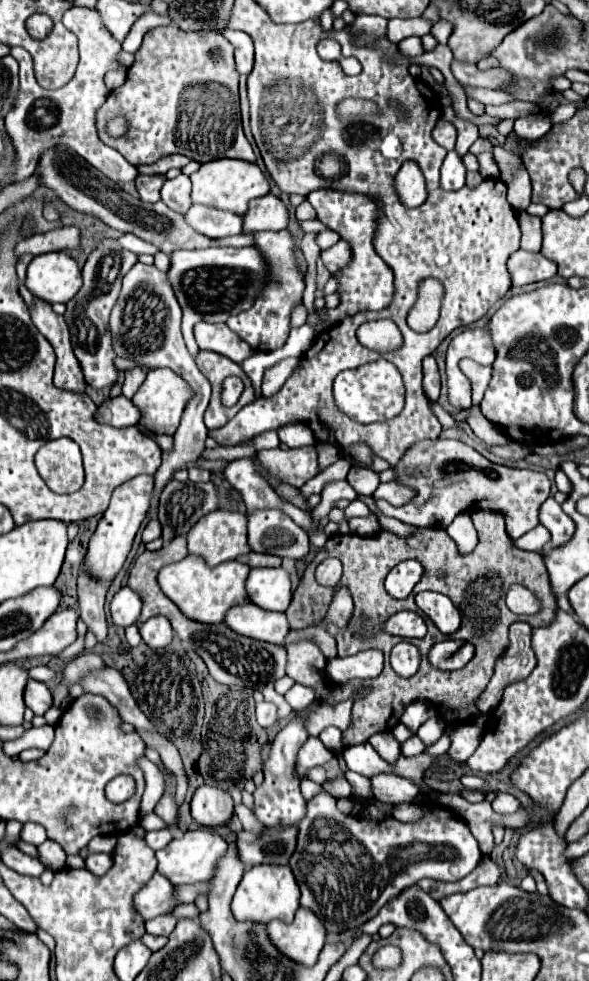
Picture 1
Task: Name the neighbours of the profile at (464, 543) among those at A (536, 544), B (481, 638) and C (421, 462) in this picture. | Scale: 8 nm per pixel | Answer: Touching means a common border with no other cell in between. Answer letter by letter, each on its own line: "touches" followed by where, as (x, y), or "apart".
A: apart
B: touches (457, 545)
C: touches (456, 516)

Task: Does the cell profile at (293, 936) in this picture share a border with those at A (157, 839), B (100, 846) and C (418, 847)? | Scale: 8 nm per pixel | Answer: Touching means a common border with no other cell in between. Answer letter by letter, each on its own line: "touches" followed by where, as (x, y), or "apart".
A: apart
B: apart
C: touches (317, 918)

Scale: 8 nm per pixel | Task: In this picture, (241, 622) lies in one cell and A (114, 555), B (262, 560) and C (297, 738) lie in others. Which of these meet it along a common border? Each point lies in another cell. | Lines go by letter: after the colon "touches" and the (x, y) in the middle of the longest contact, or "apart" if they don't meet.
A: apart
B: apart
C: apart

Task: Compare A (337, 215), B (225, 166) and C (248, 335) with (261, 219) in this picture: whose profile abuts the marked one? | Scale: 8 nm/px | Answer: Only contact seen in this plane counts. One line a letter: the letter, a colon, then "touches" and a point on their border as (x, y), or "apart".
A: apart
B: touches (253, 199)
C: touches (269, 230)

